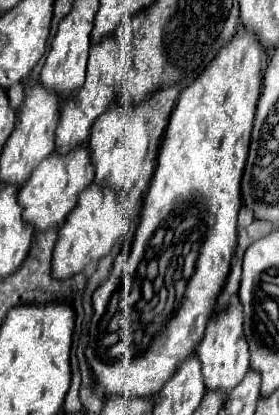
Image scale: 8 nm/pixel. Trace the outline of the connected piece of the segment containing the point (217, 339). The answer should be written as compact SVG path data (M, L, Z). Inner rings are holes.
M234 299L222 313L214 315L210 323L206 325L206 333L198 345L198 359L202 363L202 375L206 381L206 389L210 391L220 391L228 395L234 385L240 383L240 379L246 375L250 369L248 363L248 343L242 343L242 325L244 325L244 315L242 315L242 305Z

